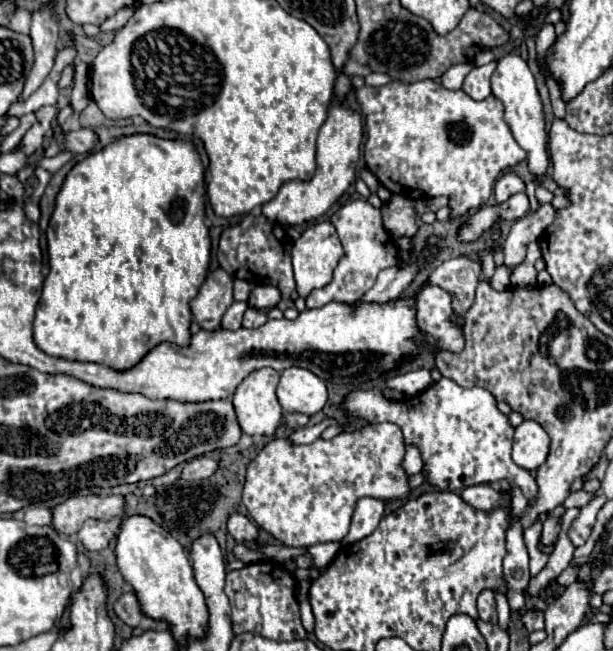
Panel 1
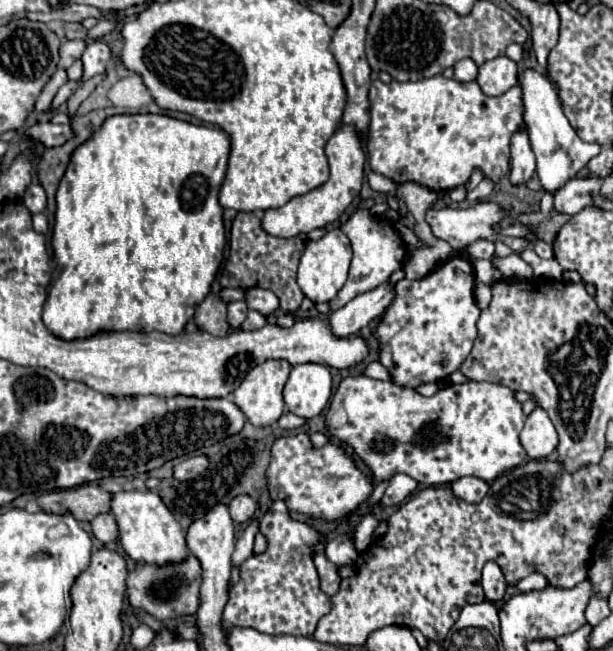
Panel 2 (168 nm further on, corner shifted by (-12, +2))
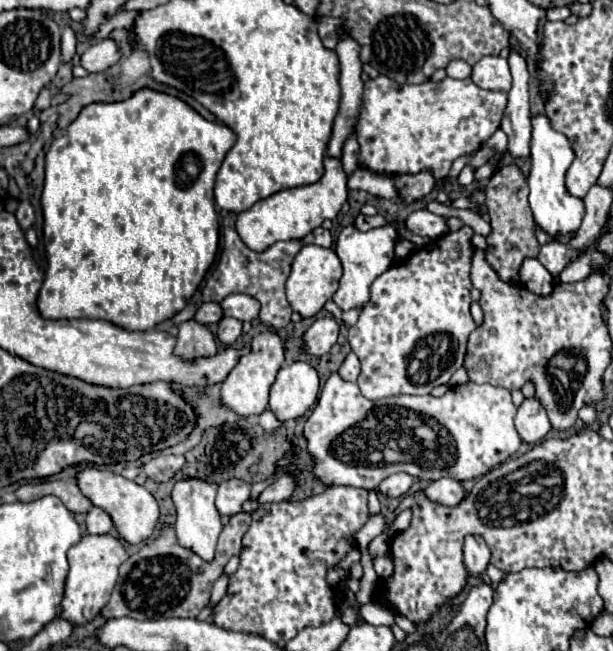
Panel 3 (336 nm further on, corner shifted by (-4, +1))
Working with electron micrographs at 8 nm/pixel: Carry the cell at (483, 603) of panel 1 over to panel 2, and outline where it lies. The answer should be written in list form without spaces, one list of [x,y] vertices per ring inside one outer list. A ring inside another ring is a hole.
[[[488,562],[482,570],[482,588],[486,594],[486,600],[492,604],[500,604],[506,594],[506,580],[502,570],[496,562]]]

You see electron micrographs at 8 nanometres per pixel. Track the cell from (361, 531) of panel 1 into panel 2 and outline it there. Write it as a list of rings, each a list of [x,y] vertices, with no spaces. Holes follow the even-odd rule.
[[[394,474],[390,480],[390,486],[386,488],[382,500],[380,500],[380,508],[388,508],[388,506],[400,506],[402,502],[408,500],[408,496],[418,488],[418,482],[408,476],[408,474]]]

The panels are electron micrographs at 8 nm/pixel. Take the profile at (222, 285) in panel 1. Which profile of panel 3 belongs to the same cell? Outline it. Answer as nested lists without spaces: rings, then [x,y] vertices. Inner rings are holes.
[[[190,319],[182,323],[178,331],[180,333],[174,355],[182,357],[184,361],[192,361],[198,357],[212,357],[216,353],[216,337],[206,325],[200,325],[194,319]]]

